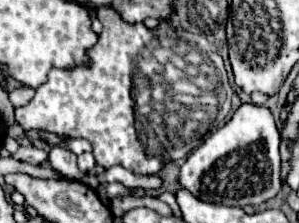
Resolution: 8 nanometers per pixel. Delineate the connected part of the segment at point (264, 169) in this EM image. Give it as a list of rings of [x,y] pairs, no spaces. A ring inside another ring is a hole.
[[[244,103],[224,127],[220,127],[214,135],[210,135],[186,159],[186,163],[182,163],[178,183],[180,183],[180,187],[188,189],[194,197],[198,197],[206,203],[228,205],[228,207],[258,207],[258,205],[266,203],[268,199],[276,197],[276,193],[282,189],[278,147],[280,147],[280,131],[276,127],[272,113],[266,107]]]

